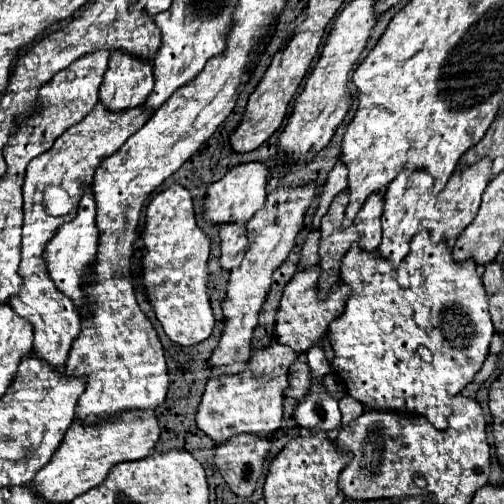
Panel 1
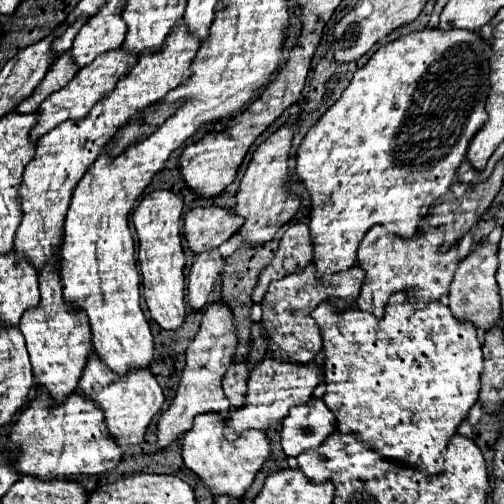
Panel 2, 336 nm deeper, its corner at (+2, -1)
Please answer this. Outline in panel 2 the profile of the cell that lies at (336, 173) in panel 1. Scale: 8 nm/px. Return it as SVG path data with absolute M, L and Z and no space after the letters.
M304 219L300 223L290 225L288 231L284 233L274 259L260 273L260 279L252 293L252 301L254 303L262 301L264 293L268 291L270 281L304 271L304 267L310 263L312 263L312 239L308 231L308 223Z

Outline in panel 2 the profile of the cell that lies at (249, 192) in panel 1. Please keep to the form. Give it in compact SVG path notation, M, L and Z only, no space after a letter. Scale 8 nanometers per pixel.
M194 207L184 217L184 237L192 253L202 253L220 247L240 227L242 217L222 207Z

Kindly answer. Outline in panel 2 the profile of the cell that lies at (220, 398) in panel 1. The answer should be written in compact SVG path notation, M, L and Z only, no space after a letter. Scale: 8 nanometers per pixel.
M204 413L194 419L194 427L180 439L184 465L196 473L212 495L228 495L232 499L240 499L244 491L252 485L256 473L262 463L270 457L270 441L264 431L244 433L242 439L226 441L224 435L224 419L218 413Z

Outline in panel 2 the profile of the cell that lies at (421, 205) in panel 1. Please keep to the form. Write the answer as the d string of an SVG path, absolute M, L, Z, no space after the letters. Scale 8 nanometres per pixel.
M382 225L370 229L358 247L356 265L366 273L366 277L362 283L360 299L356 299L356 309L368 311L374 317L382 317L390 295L394 295L396 291L404 291L412 305L420 309L422 305L440 301L444 295L448 295L448 287L458 267L458 245L454 245L450 251L440 251L443 242L442 227L431 228L428 233L414 235L410 239L396 237Z

